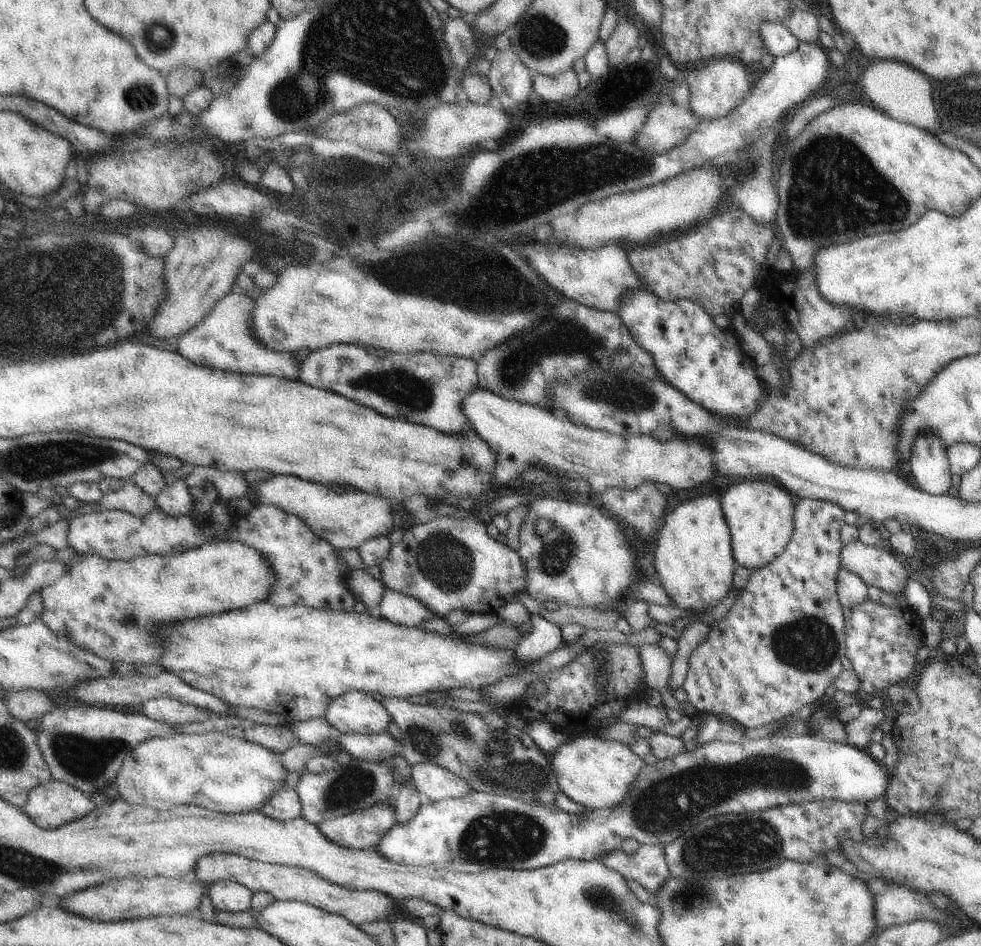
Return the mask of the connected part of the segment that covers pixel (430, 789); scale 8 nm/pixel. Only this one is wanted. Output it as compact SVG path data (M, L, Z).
M435 764L411 766L410 780L425 800L462 798L473 792L467 780Z

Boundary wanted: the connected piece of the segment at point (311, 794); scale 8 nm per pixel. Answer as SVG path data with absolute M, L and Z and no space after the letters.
M354 758L346 763L340 763L334 770L324 774L302 771L294 789L302 802L302 818L317 825L332 818L368 810L378 802L392 804L396 801L397 788L394 785L395 768L389 767L388 761L366 762Z

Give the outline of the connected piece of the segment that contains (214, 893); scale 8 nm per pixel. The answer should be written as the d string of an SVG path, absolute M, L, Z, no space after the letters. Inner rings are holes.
M224 880L211 885L207 895L216 910L239 913L251 907L254 893L239 882Z

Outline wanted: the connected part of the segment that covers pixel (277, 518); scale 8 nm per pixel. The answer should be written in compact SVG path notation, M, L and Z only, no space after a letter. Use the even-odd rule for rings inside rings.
M253 505L244 520L240 520L238 516L234 522L236 524L234 530L226 530L226 533L221 534L218 539L240 540L242 544L256 548L268 558L276 574L276 582L272 594L268 594L268 602L277 607L296 604L318 610L338 612L353 610L357 602L346 586L346 576L350 572L348 564L338 556L336 548L323 538L318 538L306 522L302 522L292 514L286 514L278 506L260 505Z

